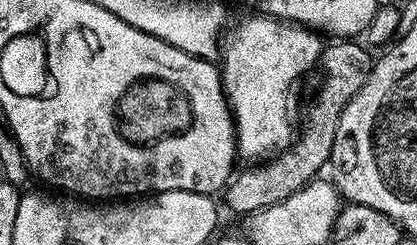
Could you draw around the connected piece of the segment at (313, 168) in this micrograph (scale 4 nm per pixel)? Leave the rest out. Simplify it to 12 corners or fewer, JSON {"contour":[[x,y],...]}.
{"contour":[[332,41],[292,144],[223,188],[237,217],[286,201],[329,166],[374,55]]}

